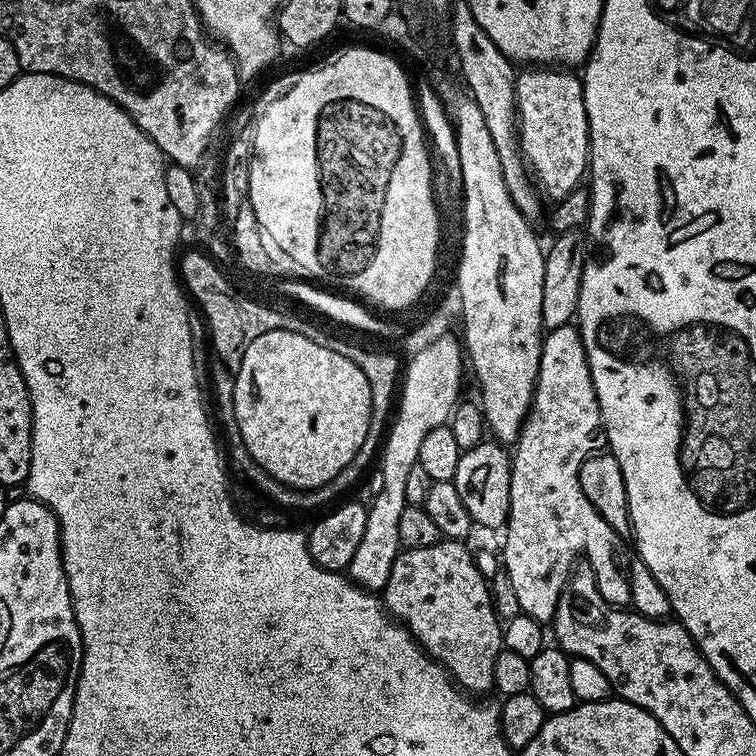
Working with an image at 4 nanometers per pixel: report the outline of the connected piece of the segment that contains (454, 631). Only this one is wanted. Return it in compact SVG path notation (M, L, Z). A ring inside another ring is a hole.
M442 538L434 546L403 549L390 570L382 599L388 615L411 632L420 647L446 669L465 693L488 694L493 691L494 662L498 662L502 650L502 620L496 617L489 581L478 570L475 555L471 551L468 553L468 546L459 540Z

